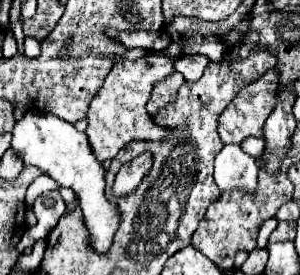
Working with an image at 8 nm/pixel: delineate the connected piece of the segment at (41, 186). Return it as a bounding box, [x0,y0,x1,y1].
[25,175,59,207]

